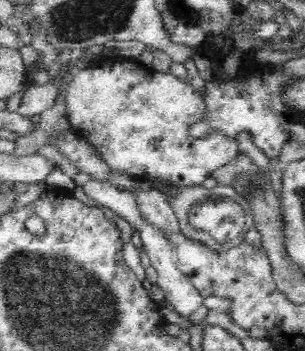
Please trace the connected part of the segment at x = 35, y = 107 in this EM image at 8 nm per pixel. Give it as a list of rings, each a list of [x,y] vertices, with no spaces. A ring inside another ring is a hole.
[[[62,77],[58,83],[49,83],[43,85],[35,84],[29,86],[22,99],[20,99],[20,107],[17,112],[27,118],[34,117],[36,114],[41,114],[45,109],[55,105],[54,100],[59,93]]]

